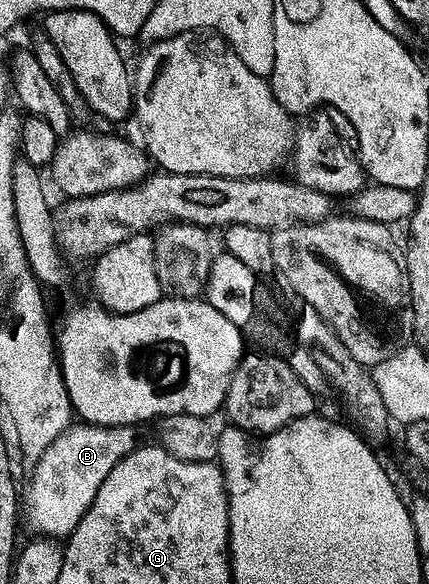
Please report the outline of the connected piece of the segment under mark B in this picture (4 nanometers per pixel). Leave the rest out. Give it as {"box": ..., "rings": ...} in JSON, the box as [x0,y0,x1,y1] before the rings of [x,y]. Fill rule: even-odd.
{"box":[25,423,136,539],"rings":[[[73,423],[49,445],[49,451],[41,457],[39,462],[30,470],[31,486],[25,489],[25,521],[31,524],[32,534],[50,537],[52,539],[66,539],[81,523],[85,511],[93,503],[101,483],[105,483],[105,475],[117,467],[122,457],[126,457],[136,448],[136,430],[129,425],[88,425]]]}

